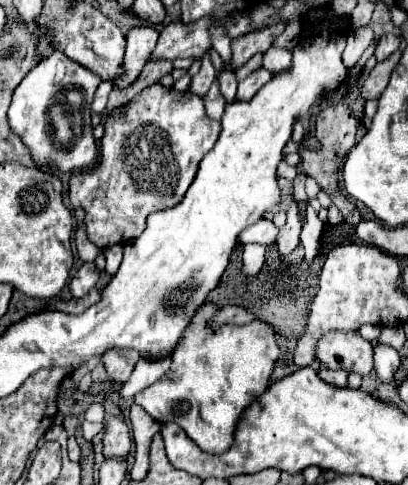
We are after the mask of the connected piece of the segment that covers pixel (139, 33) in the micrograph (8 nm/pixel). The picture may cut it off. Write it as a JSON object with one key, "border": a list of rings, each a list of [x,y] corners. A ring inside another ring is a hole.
{"border":[[[135,27],[127,35],[127,49],[123,57],[123,73],[113,81],[117,89],[127,89],[143,71],[159,33],[155,27]]]}

